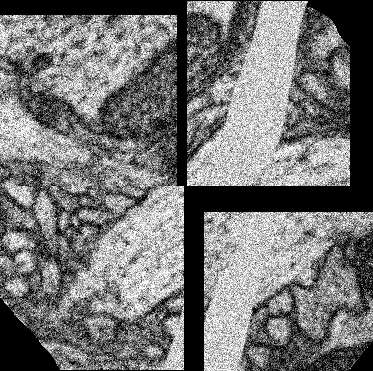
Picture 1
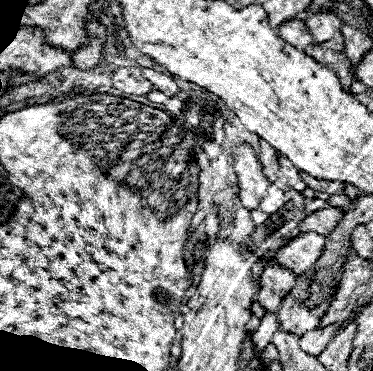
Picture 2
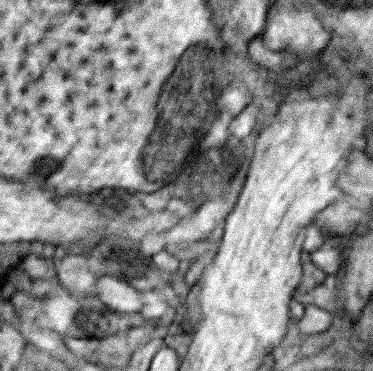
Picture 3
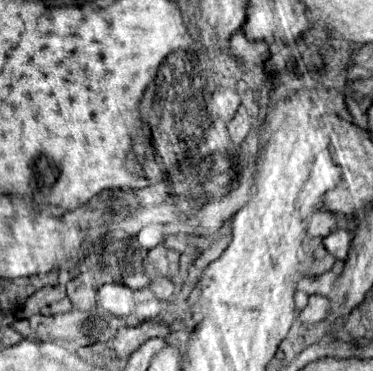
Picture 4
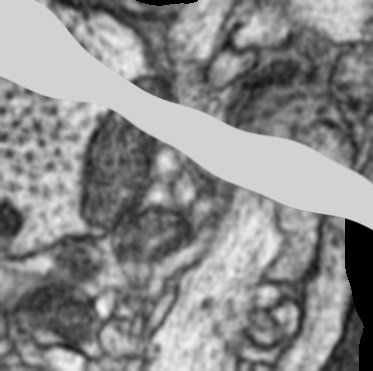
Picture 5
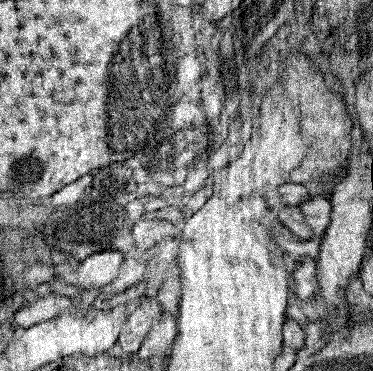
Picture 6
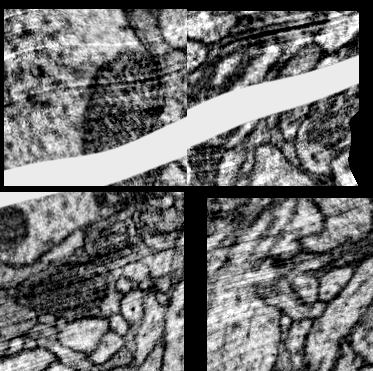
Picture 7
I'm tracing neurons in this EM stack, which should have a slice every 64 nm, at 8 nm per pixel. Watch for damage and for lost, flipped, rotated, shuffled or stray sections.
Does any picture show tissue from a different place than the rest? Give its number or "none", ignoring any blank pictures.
none

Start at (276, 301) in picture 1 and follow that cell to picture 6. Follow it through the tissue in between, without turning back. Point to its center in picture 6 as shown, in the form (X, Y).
(293, 195)

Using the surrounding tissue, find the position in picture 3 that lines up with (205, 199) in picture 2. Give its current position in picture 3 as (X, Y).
(156, 199)

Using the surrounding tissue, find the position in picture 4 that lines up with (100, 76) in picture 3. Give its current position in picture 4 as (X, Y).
(77, 75)

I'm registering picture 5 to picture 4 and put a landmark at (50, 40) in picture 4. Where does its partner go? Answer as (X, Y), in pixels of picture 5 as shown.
(11, 99)

